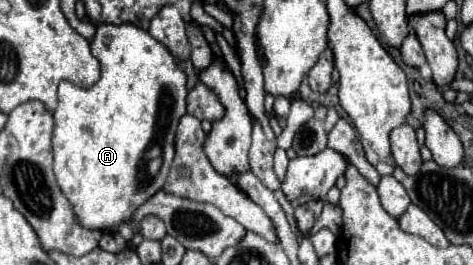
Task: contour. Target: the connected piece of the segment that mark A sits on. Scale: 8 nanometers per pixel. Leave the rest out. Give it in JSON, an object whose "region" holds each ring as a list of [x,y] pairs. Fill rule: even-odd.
{"region":[[[100,23],[96,25],[96,35],[94,39],[90,41],[90,49],[92,49],[92,55],[96,59],[100,59],[100,65],[102,65],[102,75],[100,79],[92,85],[92,87],[78,87],[70,81],[62,81],[58,85],[58,107],[54,111],[54,135],[52,135],[52,149],[54,149],[54,173],[56,173],[56,179],[58,179],[58,185],[60,189],[64,191],[66,199],[72,203],[74,207],[74,213],[78,215],[80,219],[80,225],[82,227],[88,227],[88,229],[106,229],[106,227],[112,227],[112,225],[118,225],[118,223],[128,223],[132,213],[148,199],[152,197],[158,189],[162,189],[164,181],[166,181],[166,175],[168,175],[168,167],[174,159],[174,137],[176,137],[176,127],[178,127],[178,121],[182,115],[186,115],[186,75],[178,69],[178,65],[174,63],[174,57],[170,55],[170,51],[160,43],[156,41],[148,31],[132,25],[132,23],[122,23],[122,25],[108,25],[108,23]],[[170,97],[172,99],[172,105],[166,107],[164,99]]]}

